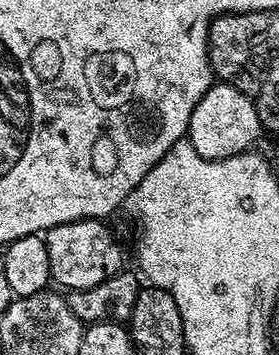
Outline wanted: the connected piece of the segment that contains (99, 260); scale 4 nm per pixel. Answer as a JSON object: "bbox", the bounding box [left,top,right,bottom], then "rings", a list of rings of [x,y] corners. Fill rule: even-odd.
{"bbox":[44,219,123,291],"rings":[[[76,219],[74,223],[50,227],[44,232],[47,257],[51,261],[51,279],[54,284],[58,283],[58,288],[65,287],[61,289],[69,291],[91,289],[123,269],[121,247],[105,225],[100,219]]]}

